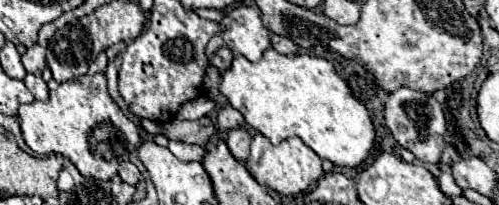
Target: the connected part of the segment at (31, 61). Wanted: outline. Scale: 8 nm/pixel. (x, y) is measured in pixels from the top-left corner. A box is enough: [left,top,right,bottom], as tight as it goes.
[21,45,47,75]

